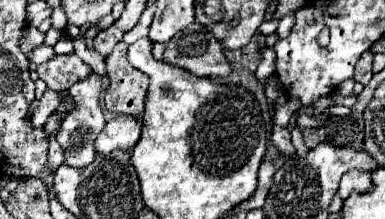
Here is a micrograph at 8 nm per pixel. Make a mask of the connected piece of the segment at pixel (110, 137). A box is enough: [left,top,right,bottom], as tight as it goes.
[95,116,141,154]

